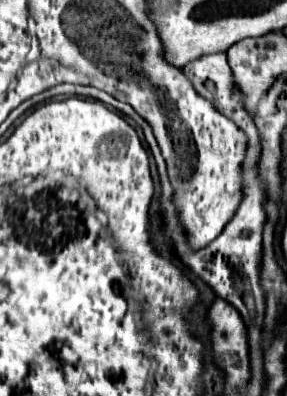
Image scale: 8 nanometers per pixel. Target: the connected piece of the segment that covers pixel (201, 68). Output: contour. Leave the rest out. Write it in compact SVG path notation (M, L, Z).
M226 53L202 55L196 61L190 61L182 67L182 73L192 81L196 93L204 93L204 97L228 119L236 123L236 127L250 137L258 135L252 117L242 107L242 95L232 91L232 71L226 63Z

